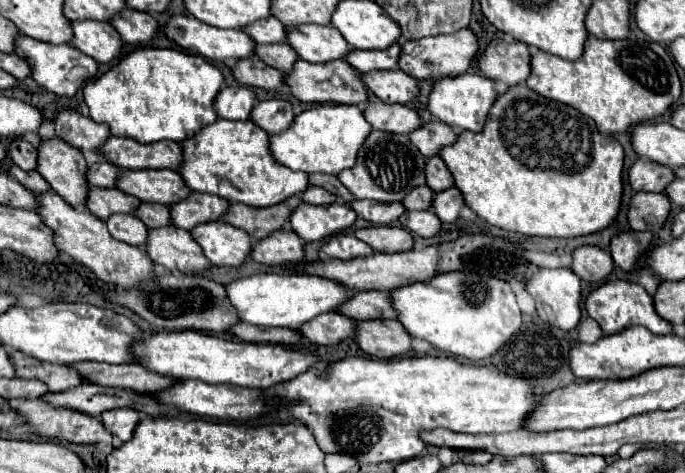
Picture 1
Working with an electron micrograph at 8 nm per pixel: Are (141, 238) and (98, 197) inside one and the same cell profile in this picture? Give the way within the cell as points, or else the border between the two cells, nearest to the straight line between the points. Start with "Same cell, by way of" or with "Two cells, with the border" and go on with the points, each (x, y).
Two cells, with the border (106, 221), (113, 214), (136, 213)

